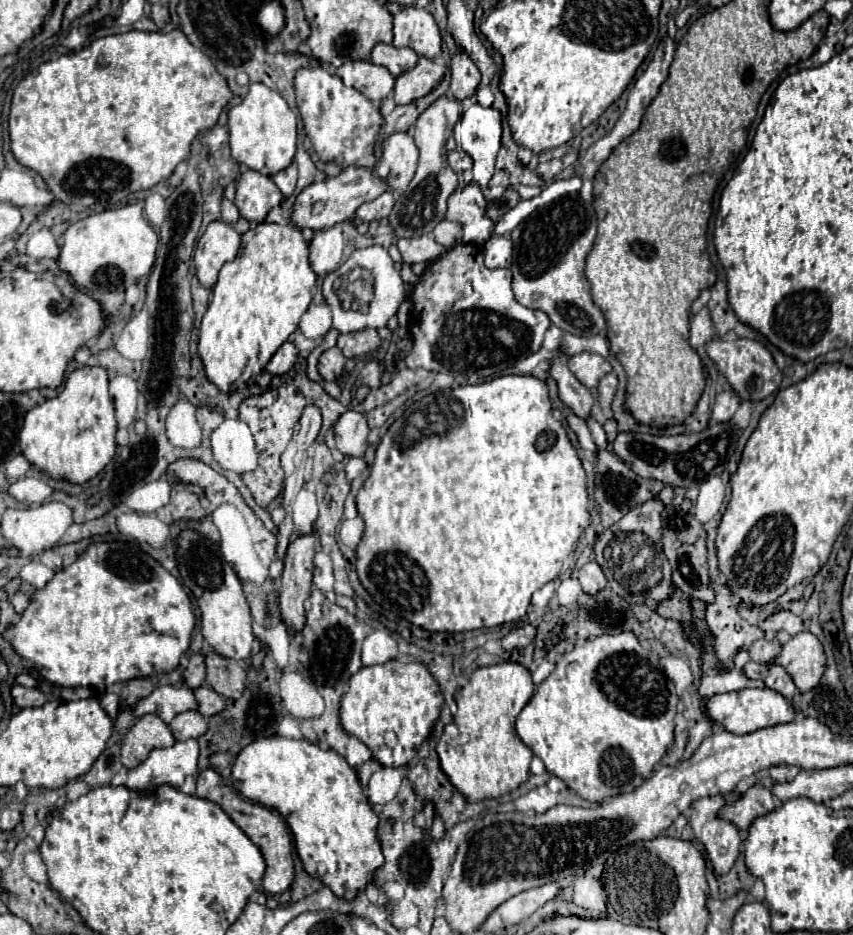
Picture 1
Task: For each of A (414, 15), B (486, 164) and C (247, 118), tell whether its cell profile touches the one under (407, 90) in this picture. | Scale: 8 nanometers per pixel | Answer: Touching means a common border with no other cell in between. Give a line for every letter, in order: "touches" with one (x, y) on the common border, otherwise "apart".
A: touches (426, 57)
B: apart
C: apart

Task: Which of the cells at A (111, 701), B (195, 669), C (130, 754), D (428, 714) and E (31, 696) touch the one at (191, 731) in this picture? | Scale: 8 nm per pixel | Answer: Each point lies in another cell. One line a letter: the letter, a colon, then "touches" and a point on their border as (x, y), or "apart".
A: apart
B: apart
C: touches (171, 733)
D: apart
E: apart

